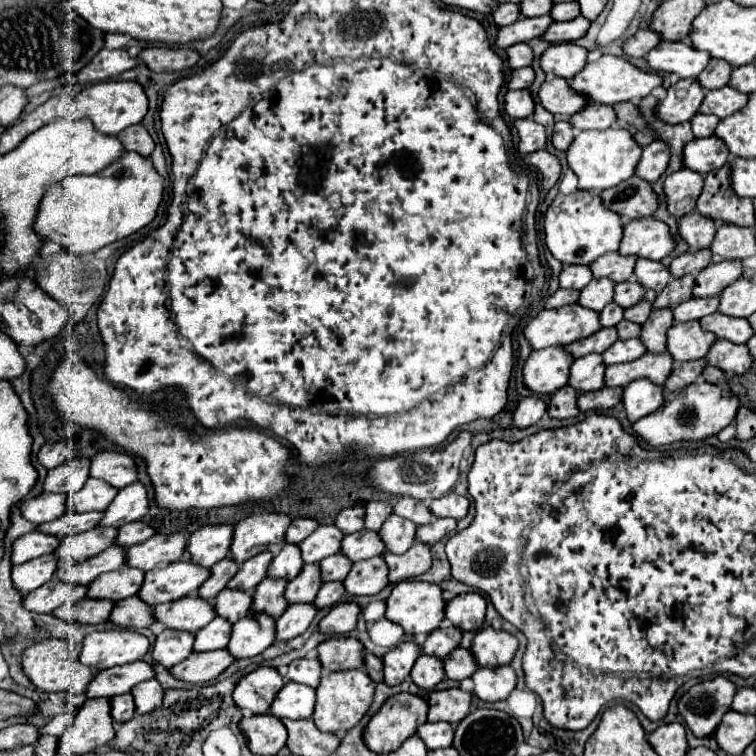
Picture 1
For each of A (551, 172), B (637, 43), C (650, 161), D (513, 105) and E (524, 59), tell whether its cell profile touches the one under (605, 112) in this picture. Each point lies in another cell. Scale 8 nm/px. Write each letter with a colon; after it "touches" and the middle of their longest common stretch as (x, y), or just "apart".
A: apart
B: apart
C: apart
D: apart
E: apart

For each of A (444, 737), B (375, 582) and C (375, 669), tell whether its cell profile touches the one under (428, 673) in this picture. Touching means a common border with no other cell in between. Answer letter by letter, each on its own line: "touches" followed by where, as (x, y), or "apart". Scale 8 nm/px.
A: apart
B: apart
C: apart

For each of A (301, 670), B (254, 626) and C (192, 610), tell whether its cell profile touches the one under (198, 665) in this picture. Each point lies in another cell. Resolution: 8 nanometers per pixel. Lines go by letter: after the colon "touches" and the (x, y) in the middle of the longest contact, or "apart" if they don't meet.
A: apart
B: touches (229, 654)
C: apart

